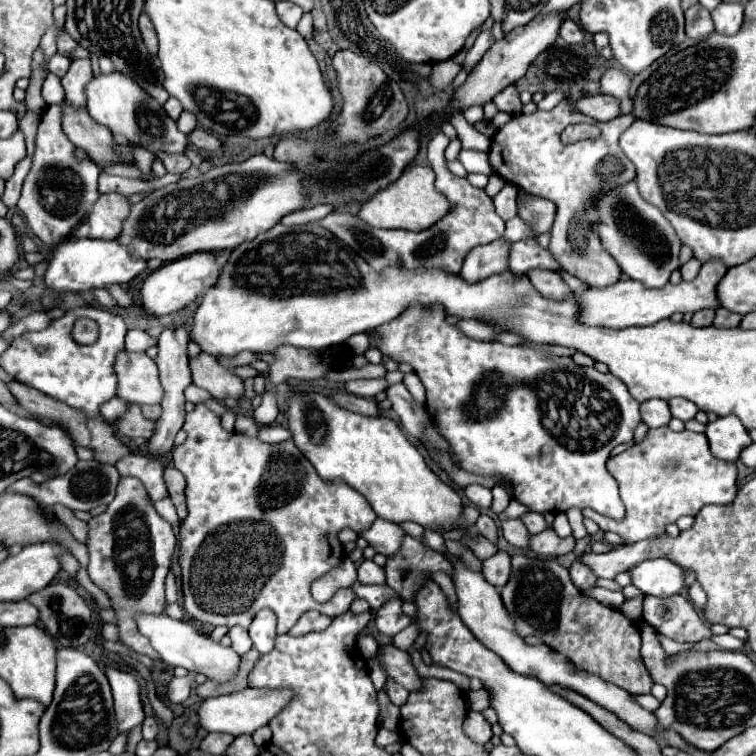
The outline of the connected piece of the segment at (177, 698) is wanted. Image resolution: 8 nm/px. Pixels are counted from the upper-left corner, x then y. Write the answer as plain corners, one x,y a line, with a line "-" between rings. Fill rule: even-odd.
189,673
187,677
183,677
183,679
175,677
175,679
169,683
169,693
167,693
167,697
169,697
169,701
171,701
173,705
183,703
183,701
189,697
193,679
195,679
195,673

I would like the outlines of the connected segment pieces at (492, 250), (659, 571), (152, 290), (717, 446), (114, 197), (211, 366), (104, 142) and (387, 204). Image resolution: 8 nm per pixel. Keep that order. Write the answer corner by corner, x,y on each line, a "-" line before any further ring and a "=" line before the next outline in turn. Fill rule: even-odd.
497,239
497,241
487,243
487,245
473,247
473,251
469,251
469,255
463,261
461,277
467,283
475,283
475,281
481,281
489,275
505,271
509,245
511,243
507,243
505,239
=
665,557
641,561
629,569
629,575
631,583
639,591
643,591
643,595
669,597
681,593
681,589
685,587
683,569
=
195,253
187,255
185,259
177,259
171,263
165,263
161,269
153,271
141,289
141,303
151,315
167,315
167,313
177,313
185,309
189,303
195,299
203,297
209,287
215,287
219,277
221,277
223,265
219,263
215,253
=
725,415
707,423
705,435
711,445
711,453
723,461
737,461
741,449
751,443
751,437
737,415
=
105,193
101,195
93,211
89,213
89,221
81,223
73,237
91,237
91,239
115,239
121,233
121,223
129,217
131,203
121,193
=
199,353
197,357
189,357
189,369
193,383
207,389
217,401
225,397
239,399
243,395
243,381
231,369
221,367
213,355
=
61,103
63,107
63,131
75,147
87,151
87,155
101,167
117,163
117,151
113,149
113,135
105,125
99,125
95,119
89,117
87,107
75,109
=
411,165
403,171
403,175
395,183
391,183
387,189
373,195
373,199
369,199
361,207
359,219
363,219
365,223
373,227
381,227
381,229
423,231
427,227
433,227
439,219
443,219
443,215
447,215
449,209
451,209
451,203
445,199
445,195
441,195
435,189
433,169

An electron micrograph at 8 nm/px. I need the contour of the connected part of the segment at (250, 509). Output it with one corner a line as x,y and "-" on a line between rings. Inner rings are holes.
195,405
195,409
191,413
187,413
185,417
185,425
183,425
183,431
187,433
187,443
183,443
181,447
175,447
173,449
173,465
185,475
186,488
185,497
187,509
189,509
189,515
185,518
185,521
181,523
181,529
179,529
179,563
181,563
181,573
183,573
183,597
185,597
185,611
193,617
193,619
199,619
203,623
211,623
211,625
227,625
227,627
233,627
233,625
239,625
239,627
249,627
249,623
253,621
255,613
261,611
261,609
271,609
279,623
277,623
277,631
279,635
287,633
295,623
297,619
305,613
305,611
319,611
327,617
337,617
341,613
345,613
349,609
349,605
353,603
355,599
355,593
351,589
341,589
329,603
317,603
313,597
311,597
311,583
319,577
323,577
327,571
331,571
333,567
337,567
341,563
341,559
345,557
345,551
343,551
343,545
339,543
337,539
337,533
345,527
351,527
353,531
363,531
365,527
369,527
369,523
373,523
373,519
377,519
375,511
371,509
371,505
367,503
367,499
353,491
353,487
345,485
345,481
323,481
317,471
313,469
313,465
305,459
305,455
301,455
301,451
297,451
295,443
289,439
285,443
279,443
279,445
269,445
269,443
263,443
259,441
257,437
245,437
245,435
239,435
235,431
225,431
221,427
221,421
219,417
209,411
205,405

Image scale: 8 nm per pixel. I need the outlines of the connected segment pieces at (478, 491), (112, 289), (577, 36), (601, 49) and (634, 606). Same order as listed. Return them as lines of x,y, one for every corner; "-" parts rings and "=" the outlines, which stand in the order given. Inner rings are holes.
469,485
469,487
465,487
465,495
467,495
467,499
473,505
477,505
481,509
489,509
491,507
491,501
493,501
491,489
487,489
483,485
=
107,285
105,287
107,291
109,291
109,295
115,299
115,303
117,303
117,307
131,307
133,305
133,295
129,293
129,291
125,291
123,287
119,287
119,285
=
567,19
561,27
561,39
567,41
569,45
577,45
577,43
583,43
585,41
585,31
571,19
=
597,33
595,35
595,49
599,55
605,55
605,59
611,59
611,47
609,47
609,35
607,33
=
635,597
635,599
627,599
623,605
621,605
621,613
625,617
629,617
631,621
641,621
641,605
643,605
643,597

